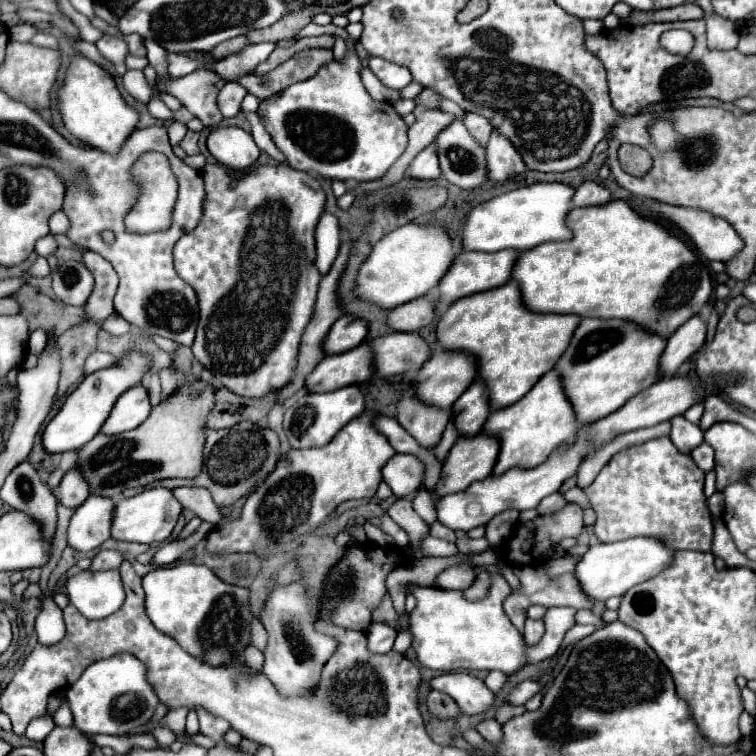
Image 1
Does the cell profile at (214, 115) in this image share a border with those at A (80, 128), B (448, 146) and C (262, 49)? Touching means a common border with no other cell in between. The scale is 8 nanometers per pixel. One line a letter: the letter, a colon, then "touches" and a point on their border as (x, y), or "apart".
A: apart
B: apart
C: touches (218, 74)

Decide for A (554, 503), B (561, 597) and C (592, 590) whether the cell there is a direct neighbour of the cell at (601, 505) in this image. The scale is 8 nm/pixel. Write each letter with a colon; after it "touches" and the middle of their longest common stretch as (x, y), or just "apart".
A: apart
B: apart
C: touches (640, 535)

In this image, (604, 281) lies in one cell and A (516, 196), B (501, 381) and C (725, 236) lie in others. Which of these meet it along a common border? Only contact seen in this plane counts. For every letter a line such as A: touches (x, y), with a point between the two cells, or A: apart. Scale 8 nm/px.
A: touches (555, 240)
B: touches (538, 311)
C: touches (700, 255)

